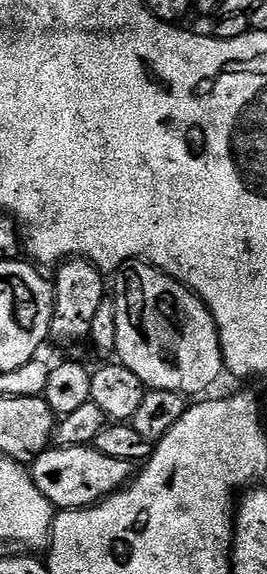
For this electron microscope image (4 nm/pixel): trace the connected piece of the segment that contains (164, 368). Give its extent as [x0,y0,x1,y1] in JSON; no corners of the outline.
[114,260,225,394]

